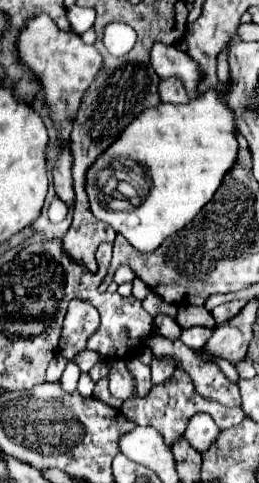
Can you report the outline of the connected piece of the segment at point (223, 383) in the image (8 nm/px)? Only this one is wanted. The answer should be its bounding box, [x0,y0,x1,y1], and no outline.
[151,333,241,407]

